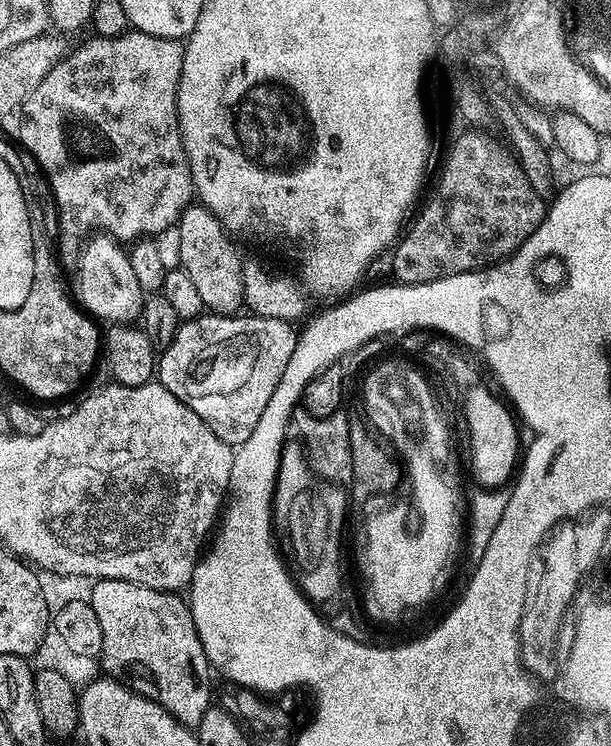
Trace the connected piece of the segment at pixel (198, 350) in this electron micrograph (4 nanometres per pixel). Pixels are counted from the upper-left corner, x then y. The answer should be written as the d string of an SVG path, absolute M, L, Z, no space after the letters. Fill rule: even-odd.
M201 314L183 321L174 342L159 353L158 382L174 398L190 406L222 442L239 446L250 438L278 387L290 354L294 354L297 335L289 321L278 318Z

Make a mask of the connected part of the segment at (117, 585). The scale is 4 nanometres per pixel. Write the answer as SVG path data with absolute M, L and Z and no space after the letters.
M98 580L91 585L92 596L90 595L90 603L94 606L94 614L98 614L98 622L102 625L102 650L98 657L98 664L101 669L104 668L109 677L119 678L128 687L142 694L146 698L150 698L156 704L162 705L164 709L175 718L180 724L184 724L190 729L197 729L202 722L202 714L206 714L208 708L213 707L212 700L212 676L214 677L213 669L208 663L208 655L202 646L202 642L198 638L198 630L194 626L194 618L192 610L187 603L175 592L159 592L150 586L142 586L134 582L126 582L125 580Z

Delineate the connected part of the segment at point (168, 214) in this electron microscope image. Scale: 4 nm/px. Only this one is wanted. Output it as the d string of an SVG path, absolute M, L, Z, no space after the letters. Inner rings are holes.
M129 30L124 32L121 36L98 36L93 35L92 40L88 41L82 48L71 51L63 60L60 60L56 64L54 70L50 70L50 74L46 74L46 78L42 78L44 84L41 85L40 91L36 92L36 95L29 101L29 116L27 123L24 126L25 138L27 145L23 149L25 153L41 168L43 179L47 180L50 193L52 194L56 207L59 209L59 240L58 244L61 249L68 248L76 239L79 238L83 232L91 233L93 230L103 230L107 235L116 237L121 242L132 242L137 238L143 237L145 234L156 234L152 232L164 232L168 227L175 225L179 221L180 216L184 212L185 208L189 207L194 200L194 189L192 187L192 171L188 165L188 155L184 149L184 143L182 142L182 134L180 133L180 123L178 122L178 86L180 85L180 75L182 74L182 58L184 57L184 44L179 40L171 40L170 38L158 38L154 34L146 34L145 32L137 32L135 30Z

